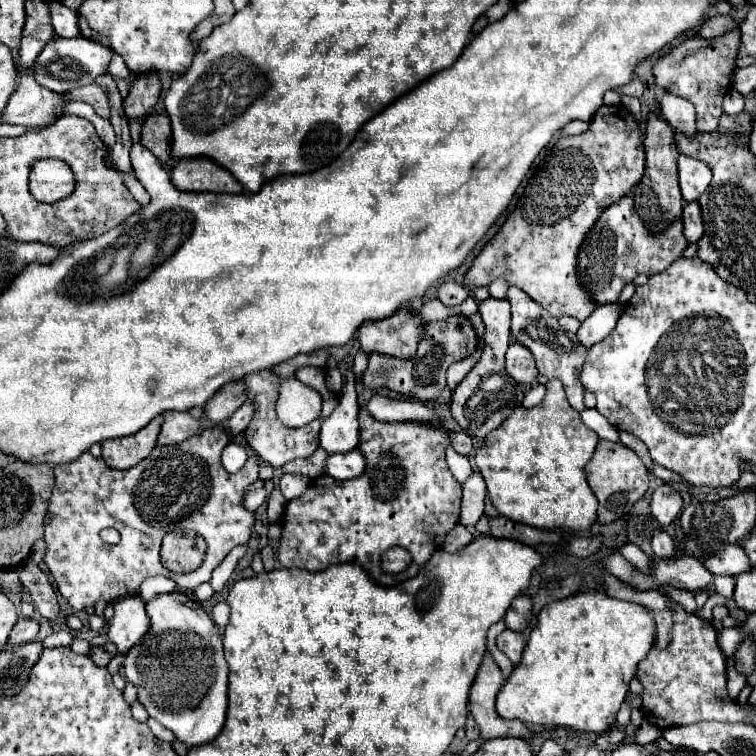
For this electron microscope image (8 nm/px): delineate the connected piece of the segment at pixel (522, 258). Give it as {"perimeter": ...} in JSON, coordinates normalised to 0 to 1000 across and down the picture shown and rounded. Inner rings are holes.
{"perimeter":[[[824,139],[792,142],[784,152],[779,171],[761,181],[742,181],[731,194],[724,197],[718,218],[702,231],[684,274],[673,282],[671,292],[655,308],[655,313],[636,329],[626,351],[615,364],[615,380],[647,377],[655,366],[668,366],[673,377],[692,382],[705,398],[721,406],[729,417],[745,419],[755,417],[766,425],[774,425],[790,403],[779,396],[776,385],[769,380],[763,366],[763,335],[766,324],[774,316],[774,308],[787,298],[790,287],[800,274],[832,258],[832,253],[848,239],[853,224],[853,197],[845,165],[832,144]]]}

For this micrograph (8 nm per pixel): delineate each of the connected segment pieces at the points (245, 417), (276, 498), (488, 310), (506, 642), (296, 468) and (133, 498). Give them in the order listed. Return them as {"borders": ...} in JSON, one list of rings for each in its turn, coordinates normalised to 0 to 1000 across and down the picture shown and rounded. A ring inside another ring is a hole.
{"borders":[[[[324,530],[321,538],[316,538],[316,541],[306,549],[306,554],[303,554],[303,573],[306,573],[306,575],[321,573],[321,570],[327,567],[327,562],[332,560],[335,546],[337,546],[337,536],[335,536],[332,530]]],[[[361,647],[361,652],[356,655],[356,663],[353,663],[353,668],[356,668],[353,676],[358,679],[358,681],[356,681],[356,689],[358,689],[358,692],[364,692],[366,684],[369,684],[369,681],[364,681],[364,679],[374,679],[374,673],[377,673],[380,667],[377,664],[378,660],[372,655],[372,649],[369,649],[369,647]]],[[[647,393],[634,401],[634,414],[642,427],[642,443],[639,443],[642,462],[631,483],[604,509],[597,528],[597,546],[612,570],[639,583],[647,570],[657,567],[676,549],[676,544],[689,536],[692,517],[687,507],[668,491],[668,464],[673,459],[673,427],[676,427],[673,398]]],[[[668,832],[668,835],[657,843],[657,856],[660,856],[679,877],[687,877],[687,874],[689,874],[689,866],[692,866],[692,856],[694,856],[694,843],[692,843],[692,837]]],[[[422,591],[413,603],[402,607],[390,607],[390,610],[382,610],[374,615],[374,626],[401,626],[401,628],[409,628],[411,634],[414,631],[422,631],[430,626],[430,612],[433,612],[433,604],[435,599]]],[[[287,560],[237,589],[205,591],[197,604],[192,604],[168,623],[144,620],[134,604],[126,607],[118,597],[89,615],[73,615],[73,647],[62,671],[67,687],[60,694],[62,731],[57,742],[65,758],[70,761],[78,784],[91,795],[91,800],[99,808],[118,806],[131,792],[149,798],[155,792],[181,787],[187,769],[192,763],[205,763],[205,761],[226,763],[242,782],[258,782],[266,771],[274,771],[279,766],[282,753],[303,734],[308,724],[329,716],[337,692],[337,679],[327,676],[321,663],[327,655],[327,644],[343,634],[345,607],[340,607],[340,602],[332,602],[327,612],[319,618],[319,623],[300,626],[292,615],[292,597],[298,586],[303,586],[303,581],[306,578],[300,567],[292,560]],[[139,697],[149,697],[157,702],[160,716],[155,721],[144,721],[134,716],[131,705]],[[231,697],[255,700],[263,708],[269,708],[274,718],[274,734],[266,750],[253,755],[250,761],[224,758],[210,742],[213,713],[224,705],[224,700]]]]}

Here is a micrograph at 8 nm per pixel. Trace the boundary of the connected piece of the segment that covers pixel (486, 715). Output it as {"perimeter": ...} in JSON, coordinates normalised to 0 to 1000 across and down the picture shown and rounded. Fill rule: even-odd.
{"perimeter":[[[644,864],[639,869],[636,885],[628,896],[628,903],[623,909],[620,919],[620,940],[628,948],[628,956],[634,959],[639,978],[655,978],[655,975],[687,975],[687,978],[702,978],[702,967],[689,954],[671,954],[657,946],[655,940],[655,919],[665,906],[665,893],[652,869]]]}

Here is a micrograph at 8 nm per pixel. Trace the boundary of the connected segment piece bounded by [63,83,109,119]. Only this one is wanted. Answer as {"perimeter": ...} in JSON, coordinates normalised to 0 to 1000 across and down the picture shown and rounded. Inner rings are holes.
{"perimeter":[[[126,110],[112,112],[112,115],[102,115],[97,120],[89,120],[83,128],[86,128],[86,134],[112,134],[112,136],[118,136],[126,144],[126,149],[131,155],[144,157],[144,131],[142,131],[142,123],[131,112],[126,112]]]}

